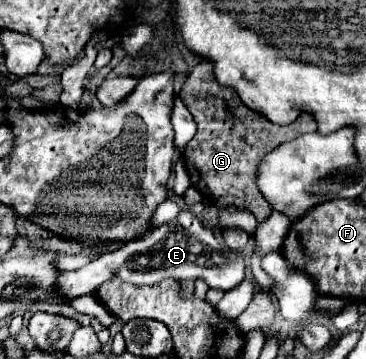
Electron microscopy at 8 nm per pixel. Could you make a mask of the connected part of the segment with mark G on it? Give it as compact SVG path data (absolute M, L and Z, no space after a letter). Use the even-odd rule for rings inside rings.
M201 60L193 70L195 74L187 78L187 110L197 122L197 134L185 146L187 156L183 156L191 184L203 192L201 196L211 204L235 204L247 208L253 212L257 222L261 222L271 214L271 204L255 186L257 166L279 144L289 142L305 132L317 132L317 122L313 114L301 112L301 116L289 126L273 124L263 114L247 108L235 88L225 88L217 82L213 62Z

